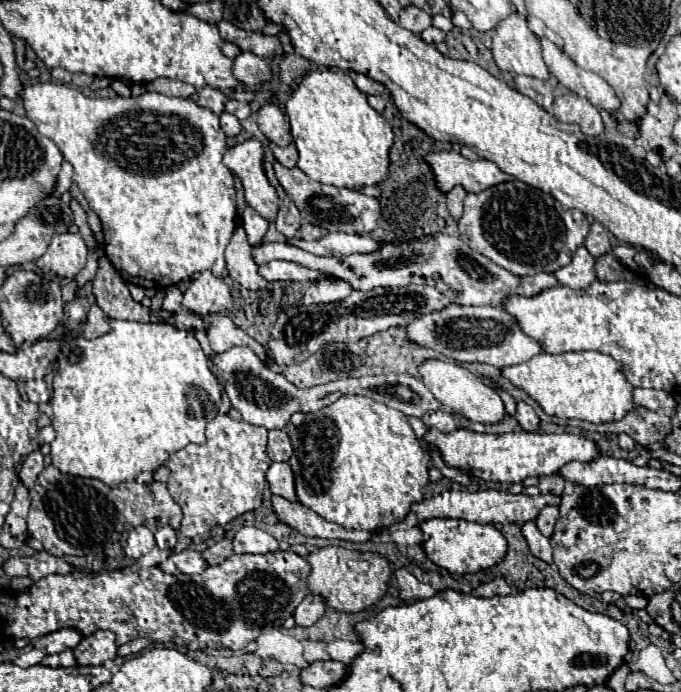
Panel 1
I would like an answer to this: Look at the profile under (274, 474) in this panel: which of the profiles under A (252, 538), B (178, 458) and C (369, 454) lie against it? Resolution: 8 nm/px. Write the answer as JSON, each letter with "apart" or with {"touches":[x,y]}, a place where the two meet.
{"A":"apart","B":{"touches":[265,473]},"C":{"touches":[294,480]}}

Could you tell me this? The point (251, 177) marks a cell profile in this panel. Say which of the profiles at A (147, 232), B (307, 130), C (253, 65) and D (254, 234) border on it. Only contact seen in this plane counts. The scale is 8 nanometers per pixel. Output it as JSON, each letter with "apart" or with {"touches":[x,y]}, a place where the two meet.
{"A":{"touches":[225,164]},"B":"apart","C":"apart","D":{"touches":[260,214]}}

